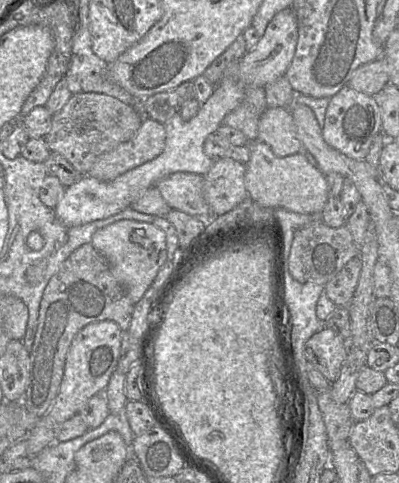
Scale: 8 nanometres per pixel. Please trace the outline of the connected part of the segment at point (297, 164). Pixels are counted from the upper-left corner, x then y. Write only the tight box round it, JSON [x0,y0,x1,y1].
[244,141,328,215]

